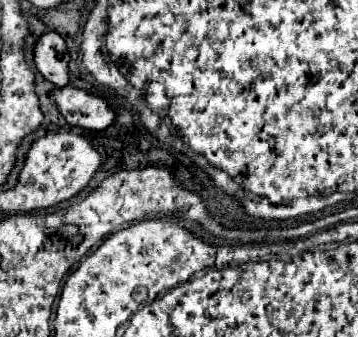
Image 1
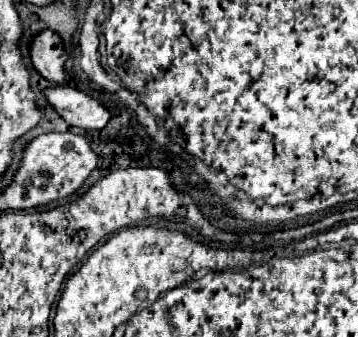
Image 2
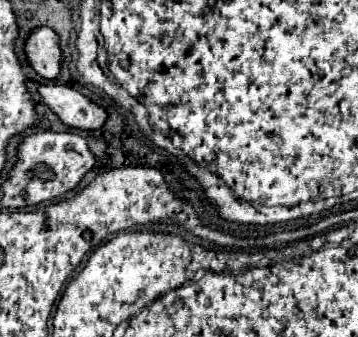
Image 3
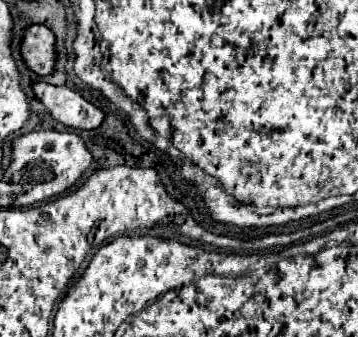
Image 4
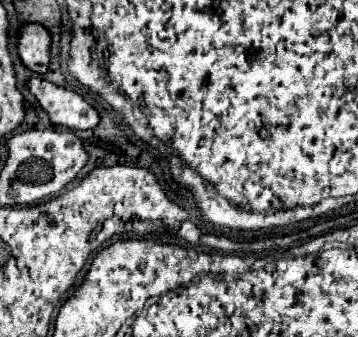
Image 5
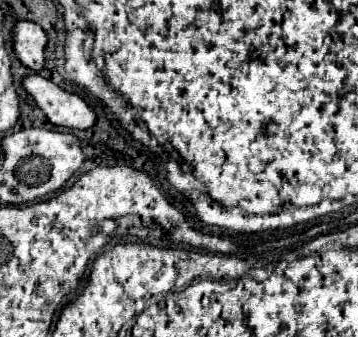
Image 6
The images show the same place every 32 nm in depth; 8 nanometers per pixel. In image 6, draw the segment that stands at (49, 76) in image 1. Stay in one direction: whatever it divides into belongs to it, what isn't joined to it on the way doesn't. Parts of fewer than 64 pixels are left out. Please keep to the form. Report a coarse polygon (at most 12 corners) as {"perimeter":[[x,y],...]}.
{"perimeter":[[34,22],[14,26],[14,50],[34,72],[46,64],[46,32]]}

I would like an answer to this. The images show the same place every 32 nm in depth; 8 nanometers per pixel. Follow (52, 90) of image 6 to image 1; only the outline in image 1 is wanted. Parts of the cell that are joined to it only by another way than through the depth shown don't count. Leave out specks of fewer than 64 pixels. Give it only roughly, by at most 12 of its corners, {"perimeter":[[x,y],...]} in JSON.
{"perimeter":[[56,88],[50,98],[70,126],[106,130],[116,114],[86,90]]}

